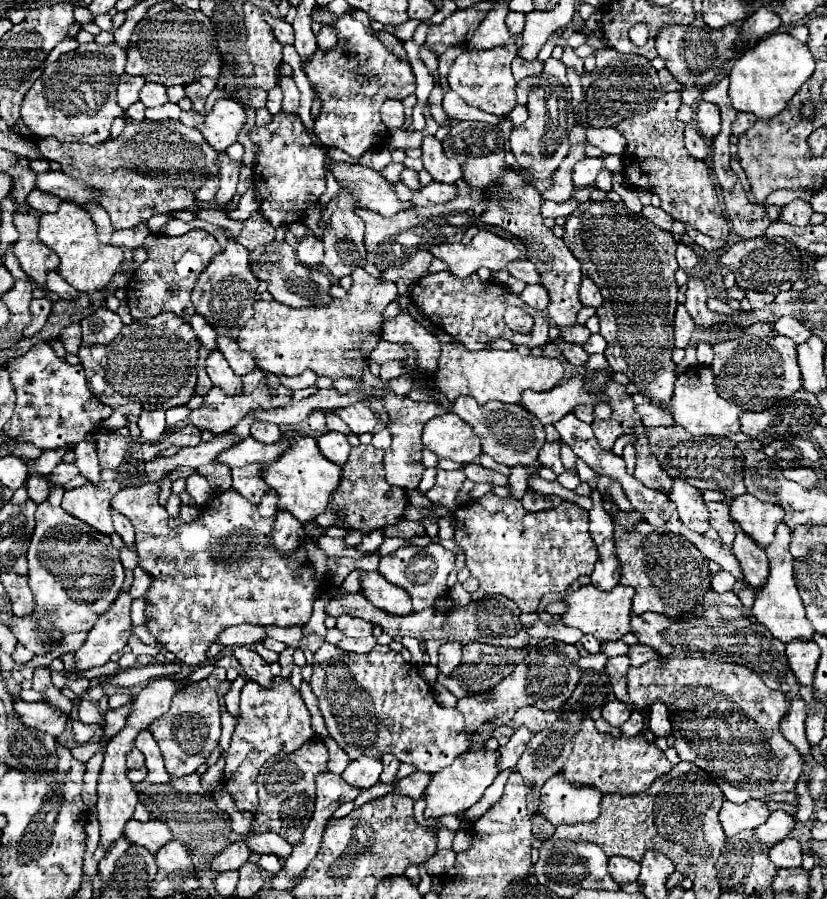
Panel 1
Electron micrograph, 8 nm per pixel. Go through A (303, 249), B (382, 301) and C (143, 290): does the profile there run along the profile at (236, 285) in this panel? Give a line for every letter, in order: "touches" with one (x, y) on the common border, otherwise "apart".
A: apart
B: touches (248, 319)
C: touches (198, 279)

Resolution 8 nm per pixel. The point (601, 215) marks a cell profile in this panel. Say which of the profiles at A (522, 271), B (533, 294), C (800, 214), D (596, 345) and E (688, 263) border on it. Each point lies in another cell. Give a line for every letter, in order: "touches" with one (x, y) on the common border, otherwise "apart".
A: apart
B: apart
C: apart
D: touches (604, 340)
E: touches (675, 256)

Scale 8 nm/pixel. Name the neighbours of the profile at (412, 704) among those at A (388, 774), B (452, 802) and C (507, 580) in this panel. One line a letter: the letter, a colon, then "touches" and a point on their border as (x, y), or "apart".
A: touches (391, 754)
B: touches (452, 761)
C: apart

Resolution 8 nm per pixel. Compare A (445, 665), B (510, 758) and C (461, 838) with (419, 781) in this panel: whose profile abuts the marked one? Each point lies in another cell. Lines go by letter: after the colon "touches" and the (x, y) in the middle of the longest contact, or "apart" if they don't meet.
A: apart
B: apart
C: apart

